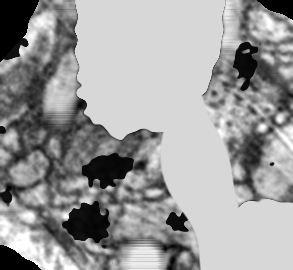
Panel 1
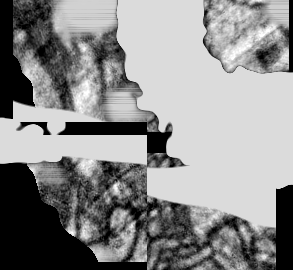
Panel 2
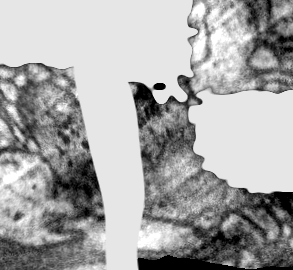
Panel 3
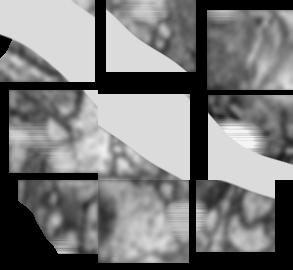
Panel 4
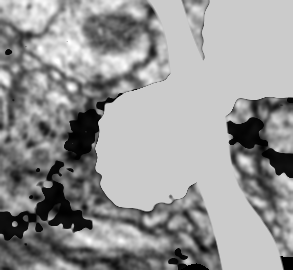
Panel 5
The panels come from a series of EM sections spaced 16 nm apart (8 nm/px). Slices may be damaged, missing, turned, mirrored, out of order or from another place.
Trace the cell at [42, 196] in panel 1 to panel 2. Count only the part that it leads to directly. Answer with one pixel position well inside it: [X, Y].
[145, 248]

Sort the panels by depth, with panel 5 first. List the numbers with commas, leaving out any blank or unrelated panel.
5, 4, 3, 2, 1

